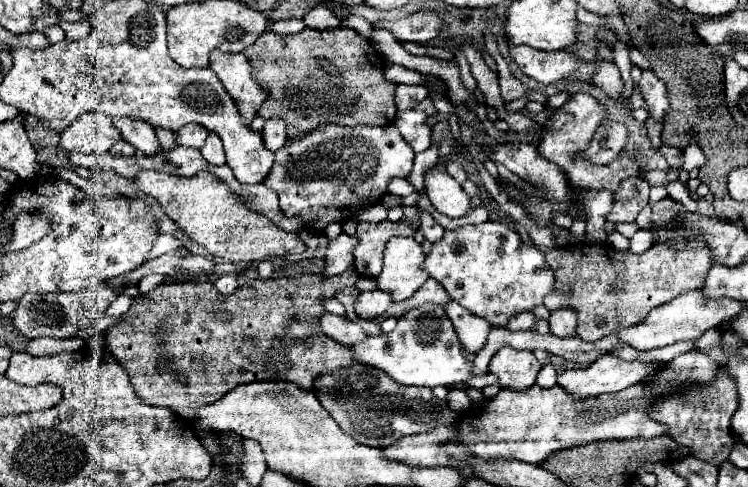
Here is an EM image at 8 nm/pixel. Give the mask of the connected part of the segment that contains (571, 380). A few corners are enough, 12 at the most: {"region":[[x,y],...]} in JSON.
{"region":[[602,356],[564,370],[558,384],[576,402],[616,394],[652,368]]}

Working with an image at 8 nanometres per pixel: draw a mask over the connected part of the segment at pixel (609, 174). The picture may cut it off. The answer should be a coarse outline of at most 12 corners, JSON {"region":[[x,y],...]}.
{"region":[[574,94],[540,126],[536,150],[576,190],[612,190],[637,176],[623,154],[605,166],[580,158],[604,110]]}

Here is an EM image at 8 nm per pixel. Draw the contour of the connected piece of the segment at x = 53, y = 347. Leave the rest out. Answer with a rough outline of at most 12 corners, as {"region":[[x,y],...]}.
{"region":[[34,338],[26,344],[30,356],[54,356],[76,352],[80,338]]}

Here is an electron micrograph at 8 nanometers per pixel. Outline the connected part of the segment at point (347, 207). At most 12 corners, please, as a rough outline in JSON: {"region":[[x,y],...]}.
{"region":[[322,124],[264,184],[322,232],[408,178],[394,124]]}

